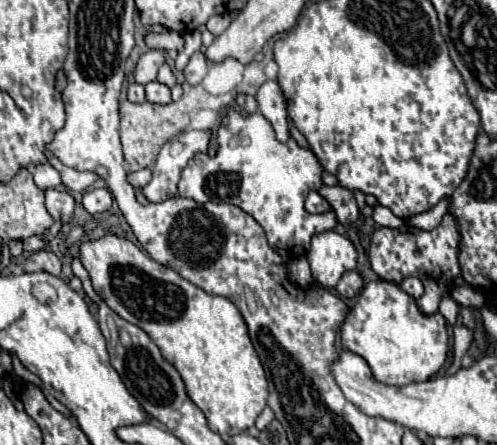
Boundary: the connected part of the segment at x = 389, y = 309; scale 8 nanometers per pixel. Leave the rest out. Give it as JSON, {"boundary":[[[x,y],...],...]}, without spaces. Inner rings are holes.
{"boundary":[[[386,280],[368,282],[354,308],[348,312],[342,330],[342,344],[350,352],[362,356],[374,378],[382,384],[404,386],[410,382],[422,382],[434,376],[448,356],[446,320],[440,312],[424,314],[414,298]]]}

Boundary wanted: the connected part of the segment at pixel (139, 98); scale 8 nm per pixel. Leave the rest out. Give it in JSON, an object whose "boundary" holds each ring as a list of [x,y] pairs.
{"boundary":[[[132,76],[128,78],[128,96],[126,96],[126,98],[128,98],[130,102],[134,102],[134,104],[142,104],[142,102],[146,102],[146,98],[144,98],[144,86],[136,84]]]}

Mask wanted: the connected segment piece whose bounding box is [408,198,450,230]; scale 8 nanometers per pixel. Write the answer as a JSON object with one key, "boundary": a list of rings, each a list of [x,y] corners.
{"boundary":[[[444,198],[442,202],[438,202],[432,210],[424,212],[424,214],[418,214],[414,218],[410,218],[408,222],[416,228],[422,228],[422,230],[432,230],[434,226],[438,226],[438,222],[442,220],[442,216],[446,214],[446,210],[450,208],[450,198]]]}

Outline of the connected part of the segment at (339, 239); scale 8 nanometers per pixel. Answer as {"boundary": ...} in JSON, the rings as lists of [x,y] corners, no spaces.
{"boundary":[[[330,230],[312,238],[308,262],[314,280],[326,288],[334,288],[344,272],[356,268],[358,250],[350,238]]]}

